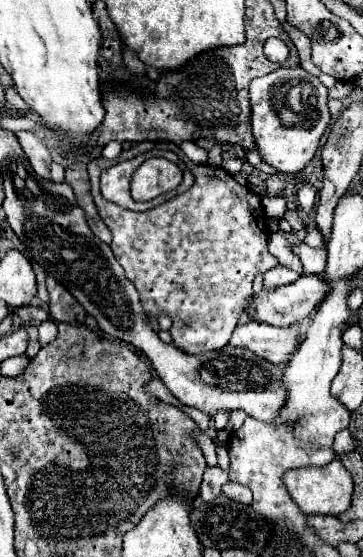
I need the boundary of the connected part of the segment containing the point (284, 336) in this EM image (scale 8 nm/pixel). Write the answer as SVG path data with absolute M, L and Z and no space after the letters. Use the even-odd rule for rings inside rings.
M246 321L238 323L232 335L232 345L250 349L270 363L286 363L300 343L298 327L274 327L268 323Z

